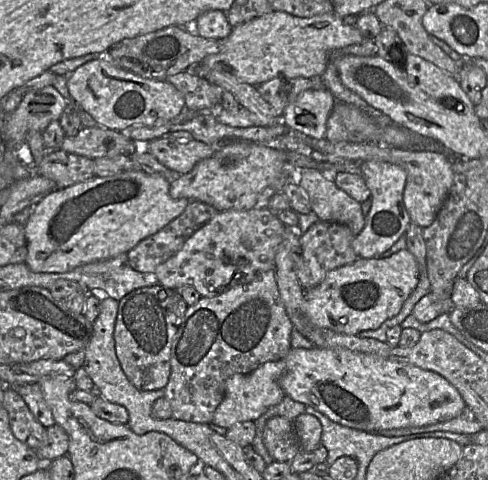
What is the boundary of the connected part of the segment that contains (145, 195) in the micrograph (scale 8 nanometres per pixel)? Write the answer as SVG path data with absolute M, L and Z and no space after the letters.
M129 171L121 174L115 174L112 176L98 177L76 183L72 186L63 189L54 189L48 195L46 195L39 203L35 205L35 209L27 222L24 224L25 236L27 240L28 254L25 263L30 270L35 273L64 273L68 272L78 266L101 261L109 258L116 257L122 253L127 253L134 248L139 242L145 238L157 233L173 219L178 217L190 203L187 198L173 199L169 194L170 181L164 176L157 174L149 174L144 171Z

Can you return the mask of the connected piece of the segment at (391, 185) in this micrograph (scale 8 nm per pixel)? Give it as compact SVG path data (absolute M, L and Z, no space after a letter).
M381 161L361 162L360 169L360 175L370 190L372 204L363 229L352 242L352 248L358 258L379 258L405 235L412 222L403 201L406 171L398 165Z

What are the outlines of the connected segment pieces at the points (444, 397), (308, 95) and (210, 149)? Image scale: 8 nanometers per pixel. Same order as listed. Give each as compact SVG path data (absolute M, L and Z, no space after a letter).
M316 346L311 349L291 348L284 361L286 370L279 383L286 396L311 406L338 424L357 430L376 433L404 427L423 427L468 413L460 393L447 379L409 363L388 360L375 354Z
M327 88L305 90L285 108L282 122L314 139L326 139L327 120L335 102Z
M169 136L148 143L148 152L161 164L180 175L192 171L200 161L211 157L216 150L217 147L195 139L180 141Z

